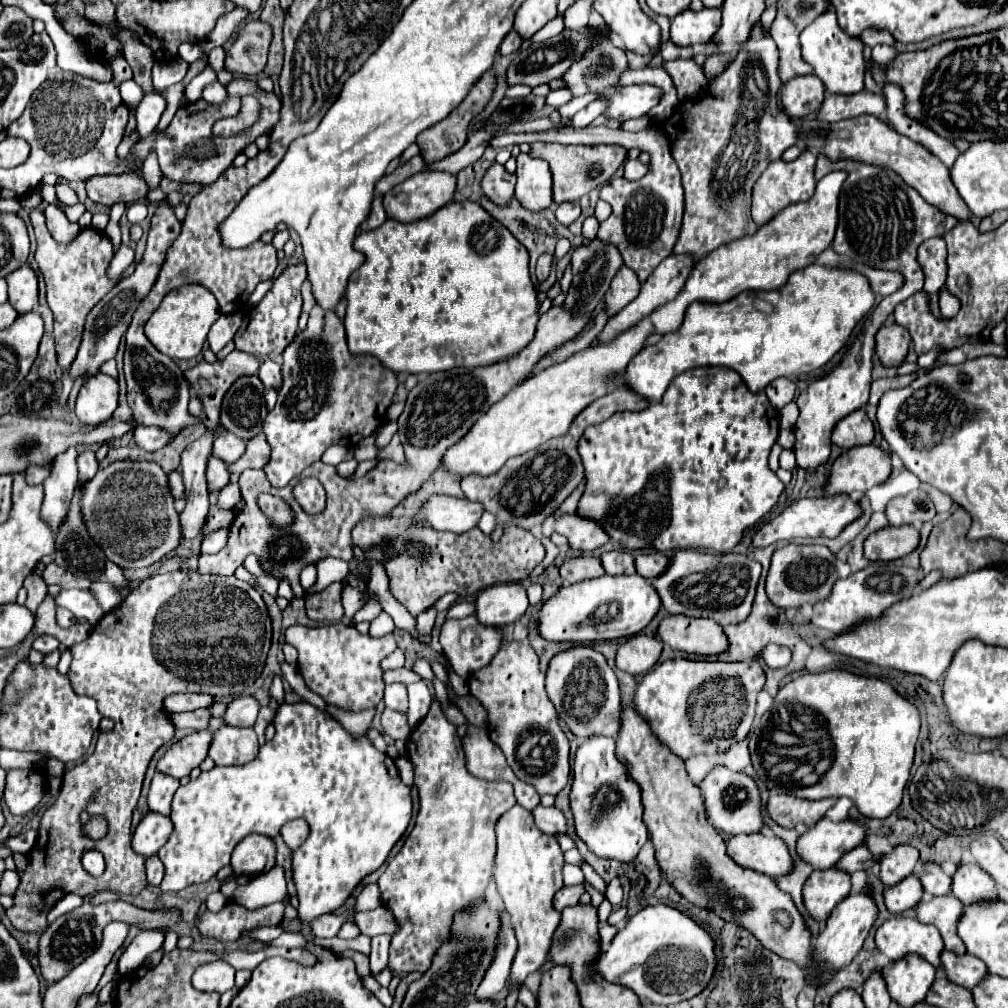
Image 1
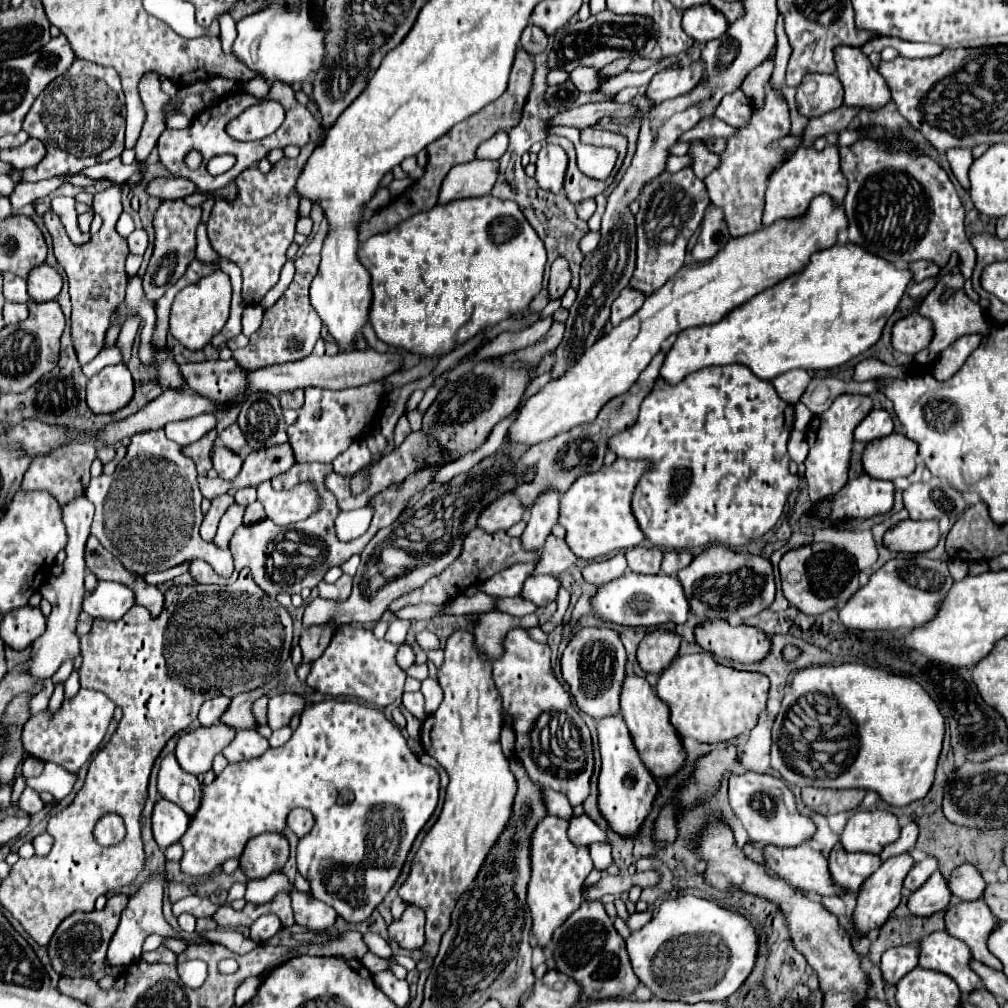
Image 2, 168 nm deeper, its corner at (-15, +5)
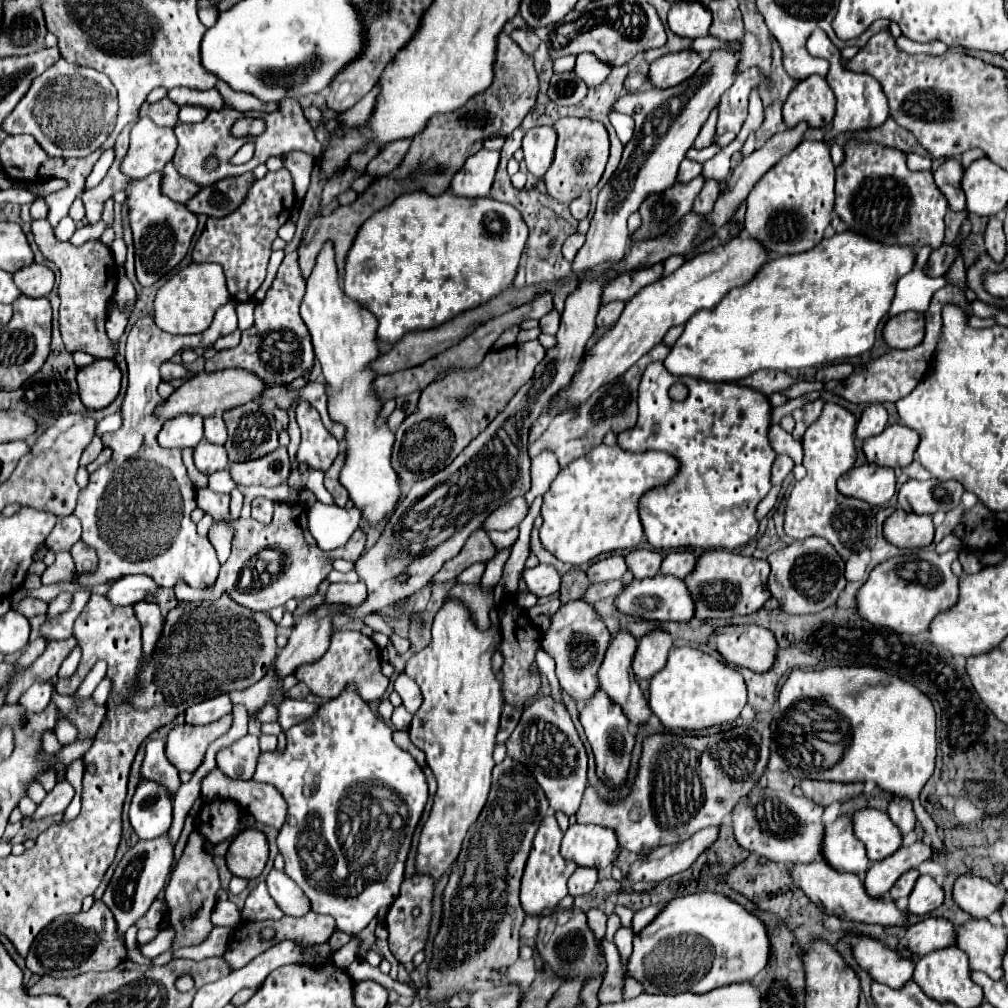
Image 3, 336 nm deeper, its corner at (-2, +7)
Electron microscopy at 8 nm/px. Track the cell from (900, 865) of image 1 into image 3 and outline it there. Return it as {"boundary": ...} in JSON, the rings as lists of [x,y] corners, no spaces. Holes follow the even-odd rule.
{"boundary":[[[910,869],[910,871],[906,871],[906,873],[904,873],[904,875],[902,875],[902,877],[900,877],[896,883],[894,883],[894,887],[890,889],[890,895],[892,895],[892,899],[908,897],[918,877],[920,877],[918,869]]]}

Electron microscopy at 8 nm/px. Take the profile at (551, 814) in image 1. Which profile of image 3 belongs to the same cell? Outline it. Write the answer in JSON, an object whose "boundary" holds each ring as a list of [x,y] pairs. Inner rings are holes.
{"boundary":[[[574,823],[562,839],[560,853],[582,867],[606,867],[614,861],[618,851],[616,833],[600,825]]]}

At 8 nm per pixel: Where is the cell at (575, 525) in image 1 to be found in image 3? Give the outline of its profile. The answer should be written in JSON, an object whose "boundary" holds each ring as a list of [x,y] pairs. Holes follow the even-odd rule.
{"boundary":[[[598,445],[586,457],[564,467],[542,503],[542,545],[560,561],[582,565],[600,553],[634,549],[642,543],[642,523],[638,517],[638,497],[646,489],[664,485],[678,471],[678,461],[662,451],[630,453],[618,445]]]}

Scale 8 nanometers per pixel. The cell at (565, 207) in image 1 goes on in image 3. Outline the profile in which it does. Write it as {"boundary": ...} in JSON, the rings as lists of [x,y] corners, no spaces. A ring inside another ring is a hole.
{"boundary":[[[584,193],[582,197],[578,197],[578,199],[574,199],[574,201],[570,203],[570,213],[572,213],[572,217],[578,219],[578,221],[588,215],[588,209],[590,209],[590,195],[588,195],[588,193]]]}

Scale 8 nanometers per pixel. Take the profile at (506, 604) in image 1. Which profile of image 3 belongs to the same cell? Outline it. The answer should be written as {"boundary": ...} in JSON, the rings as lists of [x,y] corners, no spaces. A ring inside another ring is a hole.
{"boundary":[[[540,563],[534,569],[524,571],[524,583],[536,597],[548,597],[560,589],[560,575],[554,567]]]}

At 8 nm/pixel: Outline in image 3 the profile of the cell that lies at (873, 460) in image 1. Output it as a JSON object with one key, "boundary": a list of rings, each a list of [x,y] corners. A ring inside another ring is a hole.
{"boundary":[[[888,425],[880,435],[868,437],[862,445],[868,463],[882,467],[906,467],[918,447],[918,433],[906,425]]]}

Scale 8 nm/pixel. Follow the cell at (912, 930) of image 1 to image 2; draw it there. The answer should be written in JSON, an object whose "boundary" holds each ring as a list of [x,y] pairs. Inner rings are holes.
{"boundary":[[[935,931],[921,941],[919,967],[949,975],[959,985],[963,995],[983,987],[979,975],[969,967],[971,959],[973,955],[969,947],[963,941],[951,937],[947,931]]]}

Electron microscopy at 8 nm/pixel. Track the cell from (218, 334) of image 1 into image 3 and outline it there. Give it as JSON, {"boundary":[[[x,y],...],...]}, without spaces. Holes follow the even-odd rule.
{"boundary":[[[244,301],[244,303],[236,303],[236,313],[238,313],[238,329],[246,331],[252,327],[254,323],[254,301]]]}

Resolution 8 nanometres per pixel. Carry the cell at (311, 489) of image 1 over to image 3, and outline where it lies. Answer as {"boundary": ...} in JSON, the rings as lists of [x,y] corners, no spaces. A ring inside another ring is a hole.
{"boundary":[[[256,497],[252,501],[252,517],[260,523],[270,523],[272,521],[272,501],[266,497]]]}

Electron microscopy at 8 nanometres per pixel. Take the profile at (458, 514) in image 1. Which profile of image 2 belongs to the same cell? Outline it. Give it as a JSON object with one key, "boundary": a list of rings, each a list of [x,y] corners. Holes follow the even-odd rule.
{"boundary":[[[503,495],[501,499],[497,499],[495,503],[491,503],[479,515],[479,527],[485,529],[487,533],[495,533],[499,529],[501,531],[507,531],[515,523],[523,521],[525,511],[527,511],[527,507],[523,507],[523,503],[519,503],[517,497]]]}

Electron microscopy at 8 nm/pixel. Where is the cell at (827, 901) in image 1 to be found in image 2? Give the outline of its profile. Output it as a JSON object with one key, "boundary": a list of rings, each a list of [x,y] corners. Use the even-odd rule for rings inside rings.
{"boundary":[[[835,843],[835,847],[829,853],[829,871],[833,875],[833,881],[843,887],[849,893],[855,893],[861,889],[863,881],[875,873],[881,865],[881,859],[873,853],[851,853],[843,851],[841,843]]]}

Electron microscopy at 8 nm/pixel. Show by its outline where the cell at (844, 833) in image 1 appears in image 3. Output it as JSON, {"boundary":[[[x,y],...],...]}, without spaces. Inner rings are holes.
{"boundary":[[[866,807],[852,813],[854,835],[866,845],[870,861],[884,859],[892,855],[902,845],[902,835],[898,827],[890,821],[888,813]]]}

